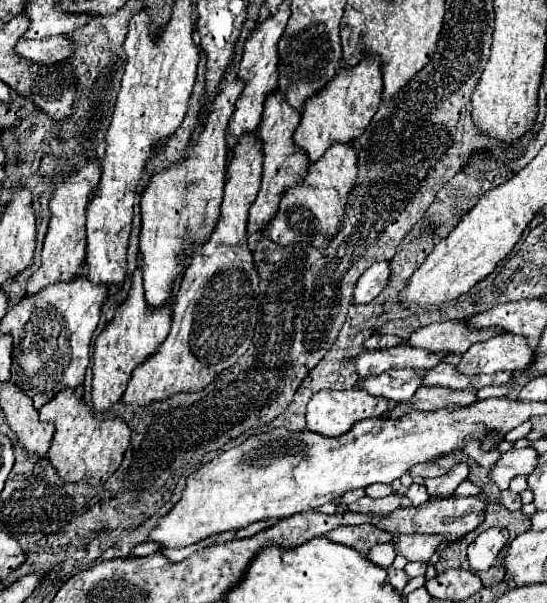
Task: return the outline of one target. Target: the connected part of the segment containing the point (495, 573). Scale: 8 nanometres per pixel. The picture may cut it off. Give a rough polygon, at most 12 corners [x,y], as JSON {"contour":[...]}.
{"contour":[[500,566],[476,572],[484,586],[504,580]]}

